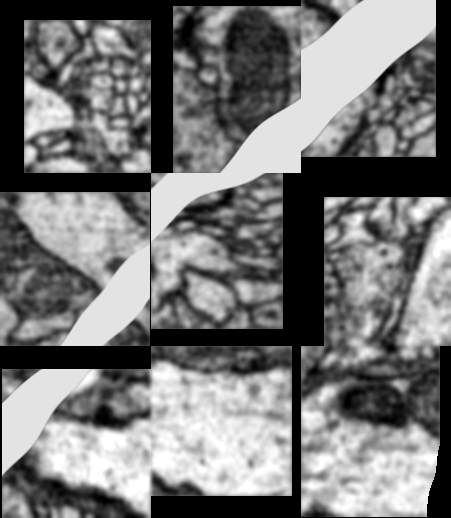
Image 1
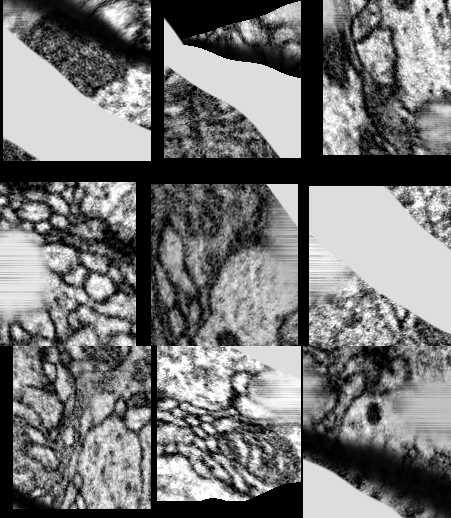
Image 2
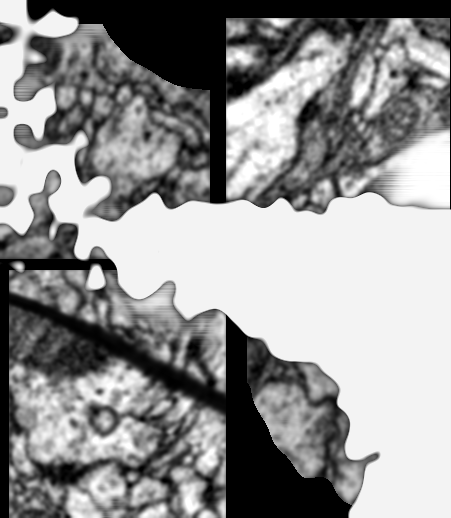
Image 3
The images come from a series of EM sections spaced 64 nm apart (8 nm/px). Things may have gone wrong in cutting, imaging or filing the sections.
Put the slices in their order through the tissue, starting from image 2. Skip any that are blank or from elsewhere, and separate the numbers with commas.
2, 1, 3

